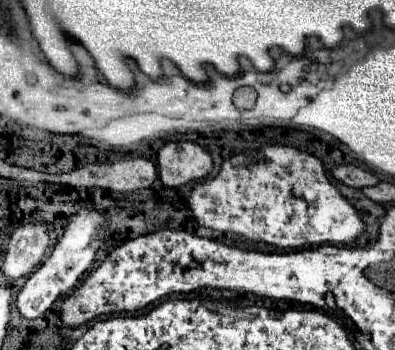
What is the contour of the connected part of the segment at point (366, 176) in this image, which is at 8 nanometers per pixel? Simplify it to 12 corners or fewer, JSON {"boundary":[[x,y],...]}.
{"boundary":[[340,165],[332,175],[348,187],[376,185],[378,177],[356,165]]}

